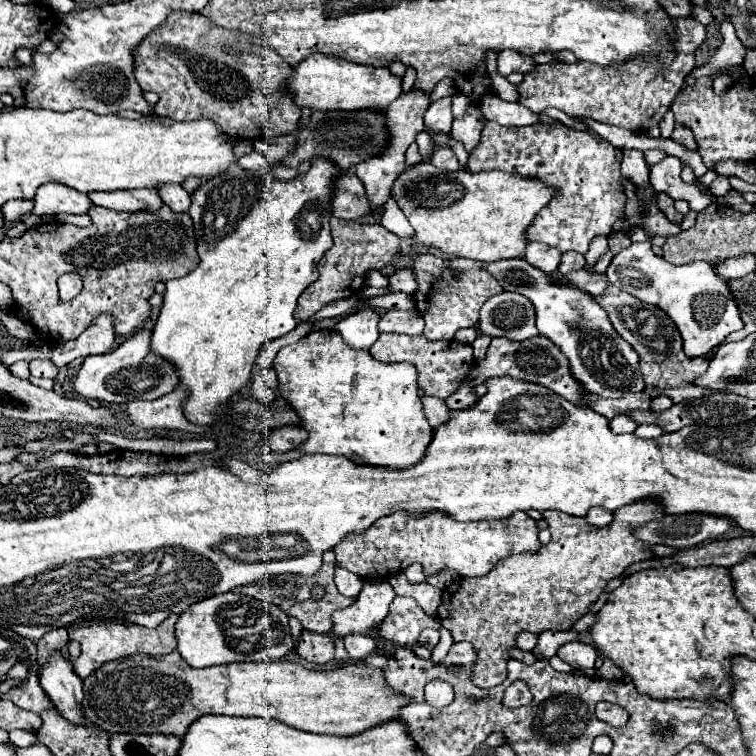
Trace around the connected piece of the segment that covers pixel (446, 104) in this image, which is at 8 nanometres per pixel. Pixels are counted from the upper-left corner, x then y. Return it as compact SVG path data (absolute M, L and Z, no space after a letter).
M442 97L428 107L424 121L432 131L444 131L444 133L450 131L450 127L452 127L450 103L452 103L452 97Z

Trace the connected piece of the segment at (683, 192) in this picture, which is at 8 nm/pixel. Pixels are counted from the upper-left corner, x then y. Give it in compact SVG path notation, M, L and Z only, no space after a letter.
M666 155L660 163L650 167L650 183L658 193L666 193L672 199L690 201L690 209L698 213L712 203L710 195L700 193L694 185L686 185L680 179L680 171L682 171L682 161L674 155Z

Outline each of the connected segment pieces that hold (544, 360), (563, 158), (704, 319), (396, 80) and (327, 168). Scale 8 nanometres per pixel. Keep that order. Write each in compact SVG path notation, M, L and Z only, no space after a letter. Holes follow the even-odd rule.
M536 335L536 337L524 339L524 341L512 341L512 339L506 339L506 337L494 337L490 347L487 349L484 361L476 362L472 371L470 371L470 383L462 385L454 395L446 397L444 403L450 409L466 409L476 399L474 391L472 391L476 385L484 383L484 379L488 379L488 377L504 377L504 375L516 377L516 379L522 379L522 381L528 381L528 383L544 385L546 389L562 395L566 401L570 401L574 405L580 405L580 407L588 407L588 401L584 399L584 395L586 395L584 387L570 373L570 363L568 363L566 355L560 351L558 345L554 345L544 335Z
M488 121L482 129L482 139L478 149L468 157L468 171L504 171L514 175L524 175L540 179L542 183L556 189L556 197L538 211L530 227L526 229L528 241L546 243L558 247L560 251L578 251L586 253L592 239L598 235L628 233L634 227L640 227L652 237L660 235L664 239L678 235L682 229L678 223L672 223L666 213L656 205L656 191L648 207L642 209L638 199L638 189L626 179L620 171L622 149L614 147L606 139L596 139L588 131L578 131L566 125L530 125L530 127L502 127L494 121Z
M650 241L632 243L628 249L622 249L618 255L614 255L606 269L606 277L610 285L618 289L632 289L632 293L638 291L636 299L662 309L676 323L684 341L684 353L688 357L708 355L710 349L718 345L728 333L738 331L744 325L730 285L718 275L718 271L710 263L696 261L688 265L672 265L652 253Z
M314 53L314 57L306 57L298 69L294 69L292 81L286 85L288 91L294 93L296 105L310 109L326 109L326 111L358 111L358 109L386 109L394 99L402 95L402 77L394 75L388 67L370 67L370 75L364 75L364 65L352 63L340 57L322 57L322 53Z
M318 159L312 163L310 171L306 175L298 175L292 181L278 181L274 179L274 175L270 173L262 173L262 175L252 175L242 167L234 167L228 173L224 173L218 179L210 179L210 183L202 183L198 187L198 191L192 195L192 207L190 207L190 217L194 221L194 231L196 231L196 241L198 241L198 255L200 255L200 263L198 267L188 273L182 279L172 279L166 283L166 293L164 293L164 303L158 315L158 321L154 325L154 341L152 341L152 353L156 353L158 357L164 357L166 361L170 361L180 377L178 387L188 391L188 397L182 403L182 411L184 417L194 423L194 425L212 425L218 419L218 409L220 405L228 403L232 399L234 393L238 393L252 375L252 367L258 359L258 353L262 349L262 345L270 339L282 337L290 331L296 329L298 321L294 317L294 309L296 309L296 299L300 297L300 293L318 279L318 271L316 265L320 261L320 257L326 253L326 249L332 247L332 237L330 237L330 227L328 227L328 219L330 219L330 189L332 189L332 181L334 181L334 173L340 173L340 169L334 169L330 163ZM308 213L316 213L316 217L312 219Z

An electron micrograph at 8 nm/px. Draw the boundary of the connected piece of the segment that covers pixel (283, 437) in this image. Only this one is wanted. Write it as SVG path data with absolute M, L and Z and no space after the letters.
M286 425L286 427L280 427L280 429L274 429L268 437L270 441L270 447L278 453L286 453L290 451L292 447L300 445L302 441L306 439L306 431L298 425Z

